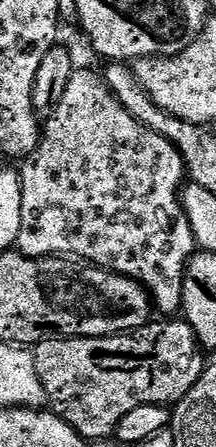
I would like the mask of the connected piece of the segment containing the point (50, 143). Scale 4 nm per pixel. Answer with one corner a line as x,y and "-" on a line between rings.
76,70
73,78
69,78
69,86
65,95
57,106
54,114
46,117
45,127
39,137
39,145
33,155
22,161
23,168
19,172
19,185
21,186
21,230
17,241
18,251
26,256
41,258
42,256
66,256
77,260
85,260
89,264
95,264
104,268
106,272
116,272
127,276
130,280
138,280
148,292
156,309
159,308
164,317
171,318
183,307
183,275
187,269
187,263
197,251
193,226
187,217
187,211
183,209
181,193
185,187
185,169
183,155
169,143
161,134
149,130
109,90
106,79
95,72
83,72

